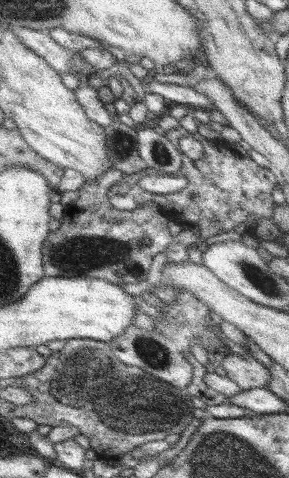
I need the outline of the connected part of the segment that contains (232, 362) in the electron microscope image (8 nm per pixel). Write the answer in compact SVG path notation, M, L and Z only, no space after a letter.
M225 352L225 359L218 364L219 371L231 378L242 390L254 387L267 388L271 374L269 368L250 353L246 356Z

